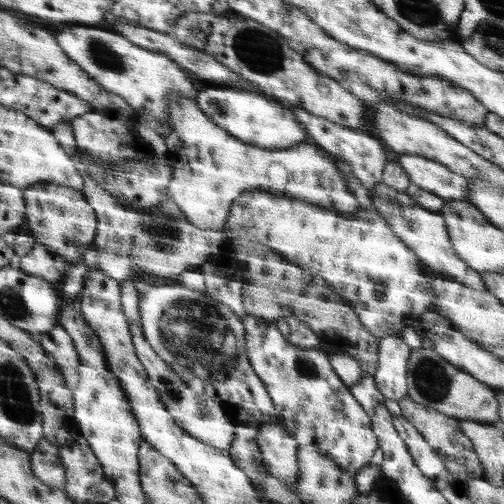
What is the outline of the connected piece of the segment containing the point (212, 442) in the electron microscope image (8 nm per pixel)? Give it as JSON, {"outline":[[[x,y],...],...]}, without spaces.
{"outline":[[[121,282],[121,306],[122,311],[126,315],[128,328],[132,335],[132,342],[137,357],[142,362],[148,381],[158,390],[159,399],[164,403],[166,410],[174,417],[175,422],[183,427],[188,434],[199,439],[204,444],[216,447],[217,449],[228,450],[231,448],[236,438],[236,423],[223,410],[223,405],[218,402],[215,397],[209,397],[202,394],[196,394],[186,382],[182,382],[180,377],[176,375],[176,371],[168,366],[168,362],[164,362],[160,356],[154,352],[154,349],[146,342],[142,327],[140,324],[140,313],[138,313],[138,300],[140,300],[140,292],[135,282]]]}

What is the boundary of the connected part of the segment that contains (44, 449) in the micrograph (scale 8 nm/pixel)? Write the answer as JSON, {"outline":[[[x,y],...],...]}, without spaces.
{"outline":[[[43,439],[32,452],[31,466],[39,479],[56,490],[63,490],[67,484],[67,471],[60,458],[59,447]]]}

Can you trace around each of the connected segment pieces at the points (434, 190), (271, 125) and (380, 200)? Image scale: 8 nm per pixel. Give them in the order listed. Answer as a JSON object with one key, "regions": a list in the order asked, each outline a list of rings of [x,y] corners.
{"regions":[[[[402,153],[399,165],[408,178],[420,188],[444,200],[470,202],[470,187],[466,177],[443,163],[424,158],[421,154]]],[[[204,88],[196,95],[195,102],[212,122],[249,145],[274,150],[311,142],[306,126],[290,107],[262,94],[234,88]]],[[[382,182],[373,186],[370,190],[373,197],[374,207],[379,211],[387,222],[391,224],[392,231],[408,244],[408,247],[415,252],[420,259],[424,260],[428,268],[434,273],[442,274],[448,279],[455,279],[472,290],[486,292],[488,290],[484,278],[479,271],[468,267],[464,260],[460,259],[451,243],[451,236],[448,235],[448,227],[443,215],[438,212],[422,208],[408,196],[405,191],[398,191]]]]}

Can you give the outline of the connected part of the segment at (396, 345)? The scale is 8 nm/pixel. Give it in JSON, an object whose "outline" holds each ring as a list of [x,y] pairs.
{"outline":[[[400,335],[379,339],[379,369],[374,373],[376,388],[390,400],[407,396],[407,364],[411,346]]]}

